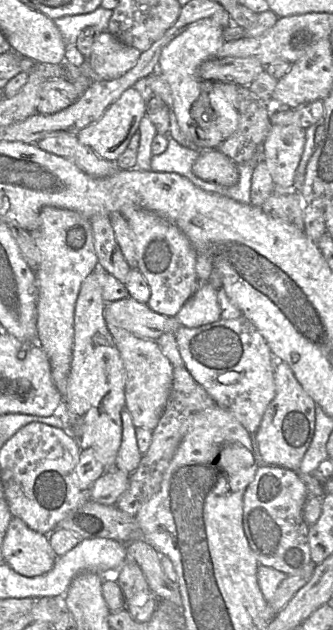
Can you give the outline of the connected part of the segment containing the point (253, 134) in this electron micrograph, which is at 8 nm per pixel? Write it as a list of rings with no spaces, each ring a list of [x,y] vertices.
[[[203,81],[203,82],[214,82],[213,89],[214,90],[221,90],[221,92],[225,95],[225,97],[233,104],[238,112],[238,126],[235,132],[224,140],[217,149],[228,156],[235,164],[242,164],[249,162],[253,159],[256,153],[260,150],[261,146],[272,126],[270,122],[270,113],[273,108],[273,103],[266,103],[259,99],[254,93],[252,93],[248,86],[241,86],[234,83],[222,83],[222,82],[215,82],[215,81]]]

